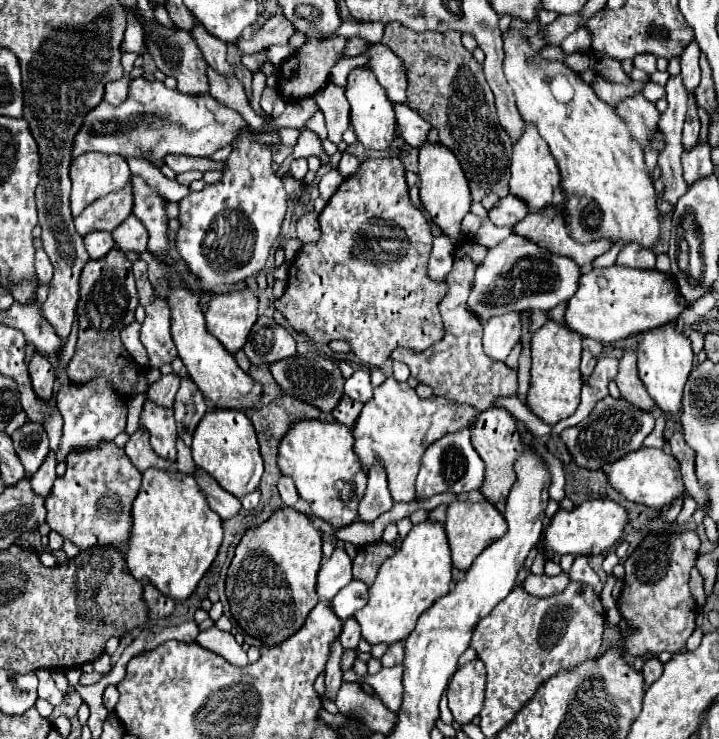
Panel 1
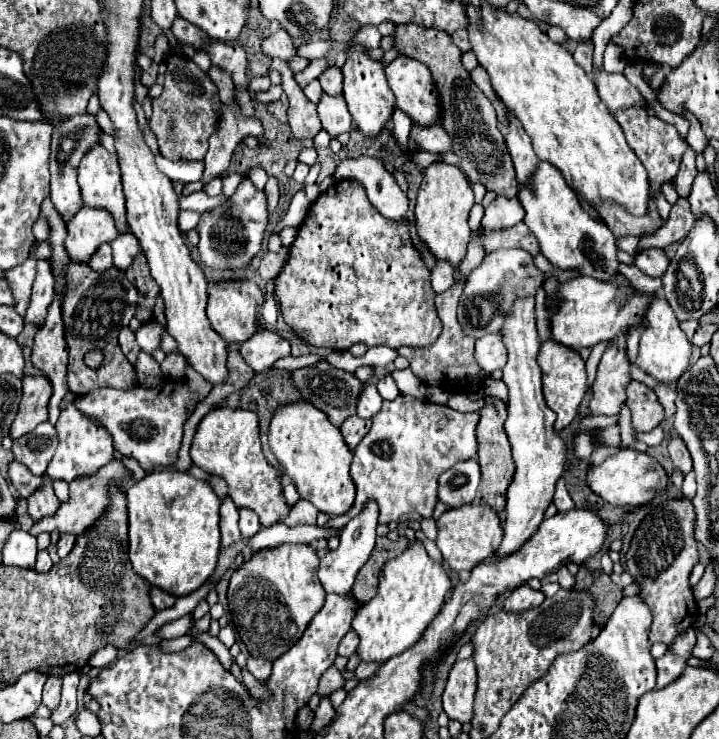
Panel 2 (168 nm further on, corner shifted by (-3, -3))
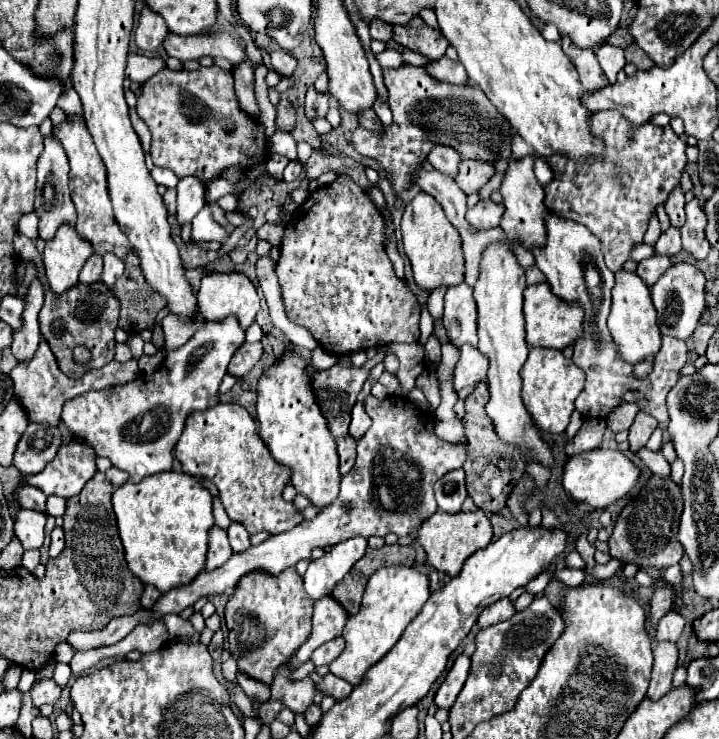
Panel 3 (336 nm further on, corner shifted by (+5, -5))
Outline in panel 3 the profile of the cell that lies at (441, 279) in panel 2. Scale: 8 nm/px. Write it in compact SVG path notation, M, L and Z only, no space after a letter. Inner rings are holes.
M424 304L424 306L422 306L422 320L420 320L420 342L422 342L422 344L430 338L432 330L434 330L434 322L432 322L432 320L434 320L434 318L430 316L428 306Z

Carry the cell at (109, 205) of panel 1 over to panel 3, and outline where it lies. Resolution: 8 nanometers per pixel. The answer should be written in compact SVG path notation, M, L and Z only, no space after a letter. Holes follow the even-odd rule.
M62 224L52 240L44 248L44 266L50 288L58 294L78 284L78 274L84 262L92 256L94 248L88 240L80 238L74 226Z

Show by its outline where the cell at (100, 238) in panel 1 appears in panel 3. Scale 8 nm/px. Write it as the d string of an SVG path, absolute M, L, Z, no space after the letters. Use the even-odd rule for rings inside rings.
M92 254L88 258L88 262L84 264L82 272L80 272L80 282L82 284L92 284L92 282L96 282L100 278L100 274L102 274L102 256Z

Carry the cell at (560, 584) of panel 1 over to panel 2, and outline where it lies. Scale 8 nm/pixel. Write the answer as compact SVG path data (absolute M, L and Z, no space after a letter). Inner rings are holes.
M528 584L516 588L506 600L504 600L504 610L508 612L524 612L530 608L536 608L544 602L544 594L538 590L532 590Z

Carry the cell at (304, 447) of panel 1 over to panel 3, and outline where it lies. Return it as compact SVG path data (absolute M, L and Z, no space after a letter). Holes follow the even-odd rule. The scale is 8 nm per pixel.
M286 354L278 360L258 382L256 418L260 426L260 438L268 446L272 458L292 470L290 484L298 494L306 496L318 510L328 508L340 492L340 470L334 436L328 430L312 388L308 388L308 376L304 374L306 362L298 354Z

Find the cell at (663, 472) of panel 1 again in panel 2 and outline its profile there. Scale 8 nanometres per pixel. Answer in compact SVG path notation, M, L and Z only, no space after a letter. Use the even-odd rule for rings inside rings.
M618 448L616 454L606 458L600 466L590 466L586 482L594 494L612 506L636 508L652 500L665 486L668 480L666 471L646 452L632 448Z

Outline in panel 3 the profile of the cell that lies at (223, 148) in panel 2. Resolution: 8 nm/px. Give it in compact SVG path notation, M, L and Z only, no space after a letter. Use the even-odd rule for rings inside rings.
M184 176L178 186L178 212L176 218L180 224L190 222L204 206L204 182L198 176Z

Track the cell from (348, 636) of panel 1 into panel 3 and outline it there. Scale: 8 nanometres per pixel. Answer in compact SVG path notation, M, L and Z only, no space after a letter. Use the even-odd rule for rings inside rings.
M338 636L338 638L334 638L334 640L330 640L330 642L322 644L322 646L312 654L312 658L310 658L310 660L312 660L316 666L332 664L332 662L342 654L344 646L346 646L346 642L342 640L342 636Z

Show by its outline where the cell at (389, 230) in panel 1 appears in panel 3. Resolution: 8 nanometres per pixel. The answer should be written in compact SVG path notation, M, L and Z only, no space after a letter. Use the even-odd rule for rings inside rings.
M346 174L338 176L336 182L332 182L330 186L322 186L322 188L316 188L314 192L310 192L310 196L306 198L304 204L300 204L290 222L286 224L286 230L284 230L284 238L282 238L282 244L280 244L280 258L276 262L276 276L278 276L278 282L280 282L280 288L282 288L282 300L284 300L284 308L286 308L286 316L298 324L298 326L304 326L306 330L312 332L312 336L318 340L318 344L336 354L336 356L342 356L342 354L352 354L356 350L366 350L366 348L382 348L386 344L392 344L392 342L418 342L420 338L420 302L416 298L416 294L410 290L408 282L398 278L396 272L394 272L394 266L386 254L386 248L384 248L384 220L378 212L378 208L372 204L372 200L364 194L364 190Z

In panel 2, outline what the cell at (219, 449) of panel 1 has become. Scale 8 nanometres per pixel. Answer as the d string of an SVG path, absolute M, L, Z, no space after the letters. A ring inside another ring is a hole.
M242 408L210 410L198 424L190 456L192 462L204 472L224 478L230 488L232 502L238 508L254 510L262 526L274 526L288 516L290 506L282 496L282 472L276 470L262 452L256 412Z

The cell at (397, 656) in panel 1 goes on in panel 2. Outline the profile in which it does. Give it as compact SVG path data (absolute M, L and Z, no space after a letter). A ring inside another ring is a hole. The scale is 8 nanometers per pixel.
M360 662L358 668L354 670L354 678L356 678L356 680L366 680L370 674L376 672L378 666L380 666L378 662Z

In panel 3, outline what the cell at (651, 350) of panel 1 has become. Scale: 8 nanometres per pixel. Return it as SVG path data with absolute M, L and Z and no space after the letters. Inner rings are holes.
M616 272L616 286L612 290L612 312L608 316L608 330L616 344L618 356L626 364L654 360L662 348L662 334L656 322L656 308L648 286L634 272Z

